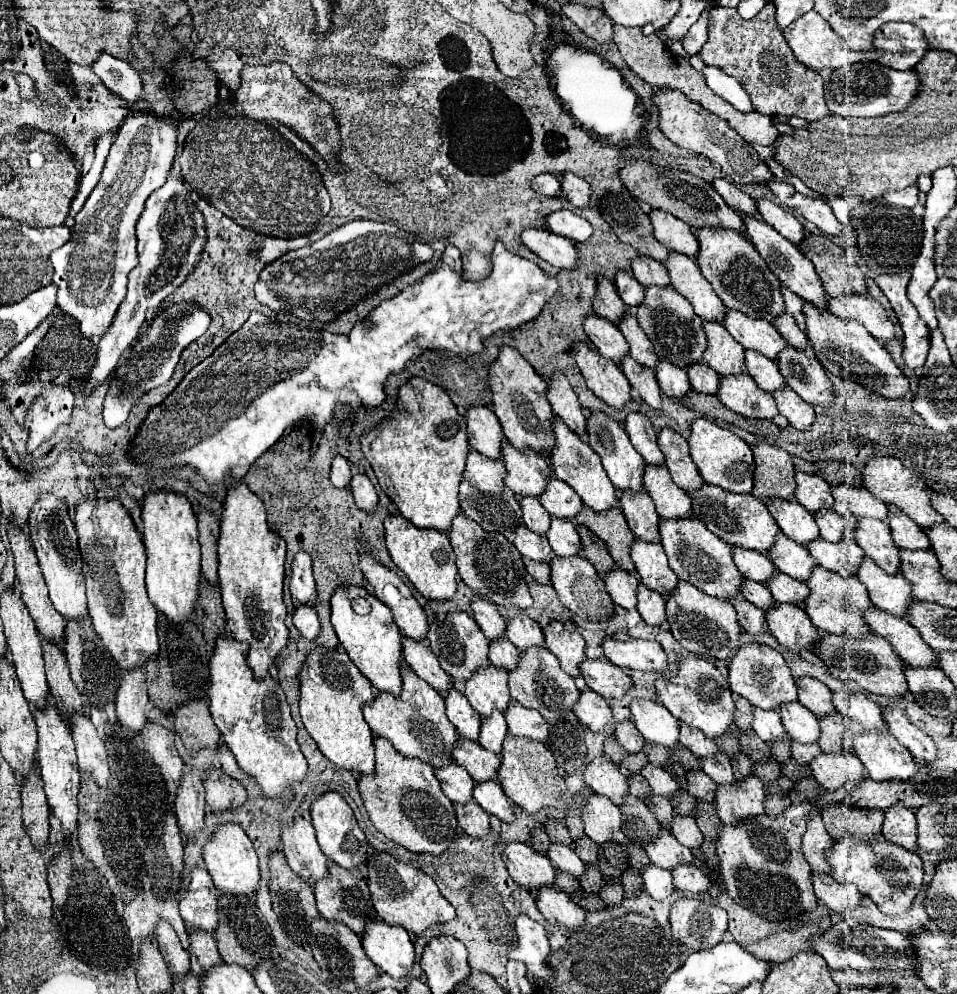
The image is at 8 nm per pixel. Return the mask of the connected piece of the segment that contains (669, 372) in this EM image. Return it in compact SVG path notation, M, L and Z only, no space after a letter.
M660 362L660 366L656 366L656 378L662 392L672 400L684 398L692 388L688 374L670 362Z

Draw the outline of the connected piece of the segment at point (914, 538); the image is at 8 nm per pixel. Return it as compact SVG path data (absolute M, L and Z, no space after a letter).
M888 506L888 524L892 528L892 538L902 550L932 550L930 538L916 522L912 522L902 510L896 506Z

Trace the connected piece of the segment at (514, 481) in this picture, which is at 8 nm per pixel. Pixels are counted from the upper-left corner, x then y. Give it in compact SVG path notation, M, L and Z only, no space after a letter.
M512 444L502 446L506 464L506 486L518 496L540 496L550 480L548 462L532 450L518 452Z

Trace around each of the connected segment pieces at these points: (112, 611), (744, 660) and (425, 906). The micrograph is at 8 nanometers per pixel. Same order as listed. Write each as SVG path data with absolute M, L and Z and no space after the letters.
M84 500L74 516L78 546L84 558L88 612L92 626L116 664L128 672L156 660L160 644L156 632L158 612L150 604L144 586L146 550L140 534L118 500Z
M744 644L738 648L728 666L728 682L732 692L744 696L752 706L762 710L778 710L786 702L798 700L798 686L786 666L782 654L764 644Z
M370 850L366 872L374 908L386 924L404 926L404 930L408 930L412 936L424 936L428 928L436 928L456 918L454 906L440 894L436 882L428 874L392 858L390 854Z

